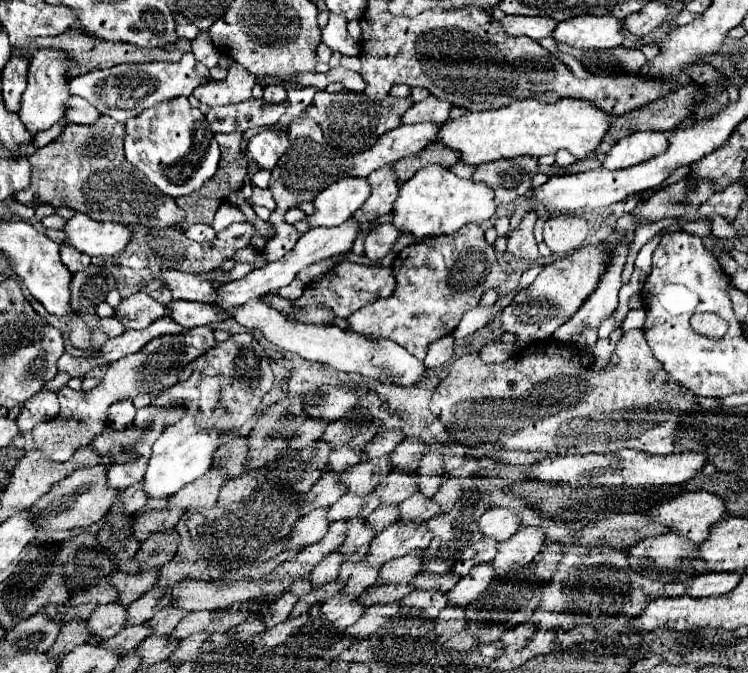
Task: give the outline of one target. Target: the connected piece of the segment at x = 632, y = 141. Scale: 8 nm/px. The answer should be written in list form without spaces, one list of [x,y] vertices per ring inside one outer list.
[[[635,132],[615,144],[615,148],[605,156],[603,166],[609,170],[637,166],[647,162],[659,154],[663,154],[669,146],[667,134],[663,132]]]

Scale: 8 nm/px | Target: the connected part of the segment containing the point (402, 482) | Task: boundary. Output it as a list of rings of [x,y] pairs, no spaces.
[[[387,474],[387,478],[383,478],[383,482],[373,490],[377,494],[377,498],[381,500],[383,506],[389,504],[399,504],[405,498],[409,498],[411,494],[415,494],[415,474]]]

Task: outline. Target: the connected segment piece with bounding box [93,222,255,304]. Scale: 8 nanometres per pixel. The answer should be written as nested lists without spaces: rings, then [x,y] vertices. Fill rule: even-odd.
[[[249,222],[231,224],[229,228],[221,230],[215,236],[215,240],[199,244],[199,242],[189,240],[181,232],[181,228],[153,228],[153,226],[139,226],[139,224],[127,224],[127,228],[131,230],[133,236],[131,236],[129,244],[125,246],[125,250],[121,250],[119,254],[115,254],[111,258],[93,258],[93,264],[105,266],[113,274],[115,288],[119,290],[121,298],[127,298],[135,292],[147,292],[147,294],[151,294],[151,298],[155,298],[161,304],[171,302],[171,290],[163,282],[161,270],[175,269],[191,272],[191,274],[203,274],[203,272],[217,270],[225,260],[229,260],[235,254],[235,250],[249,246],[249,242],[255,234],[255,230]]]

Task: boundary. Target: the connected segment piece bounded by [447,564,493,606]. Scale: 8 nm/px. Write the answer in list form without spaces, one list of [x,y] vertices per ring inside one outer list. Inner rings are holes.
[[[489,564],[475,566],[475,570],[467,574],[467,578],[459,580],[447,592],[447,604],[449,606],[469,606],[491,584],[491,580],[493,580],[493,570]]]

